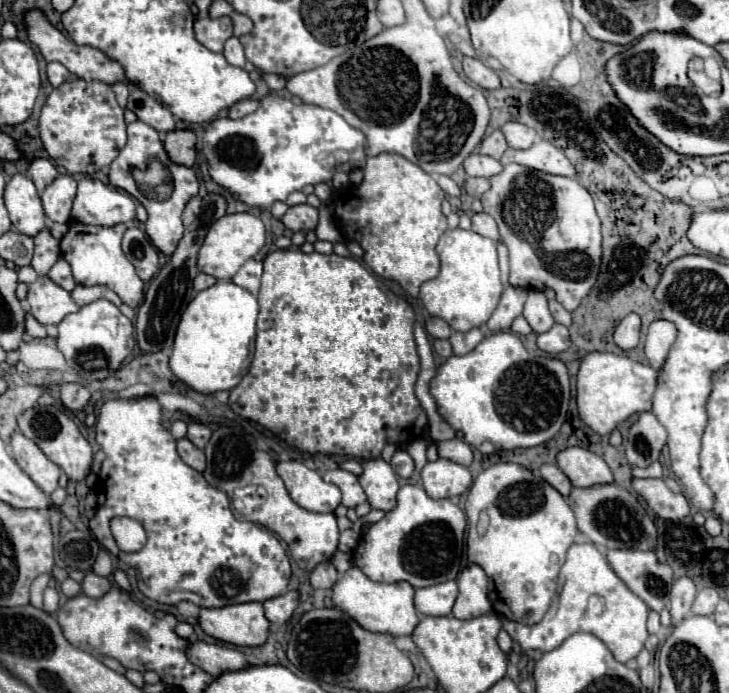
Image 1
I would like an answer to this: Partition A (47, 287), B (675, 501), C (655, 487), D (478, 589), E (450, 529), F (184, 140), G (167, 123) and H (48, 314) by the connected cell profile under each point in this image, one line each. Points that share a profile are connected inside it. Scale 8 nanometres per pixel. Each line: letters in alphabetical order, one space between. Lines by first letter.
A H
B C
D
E
F
G

